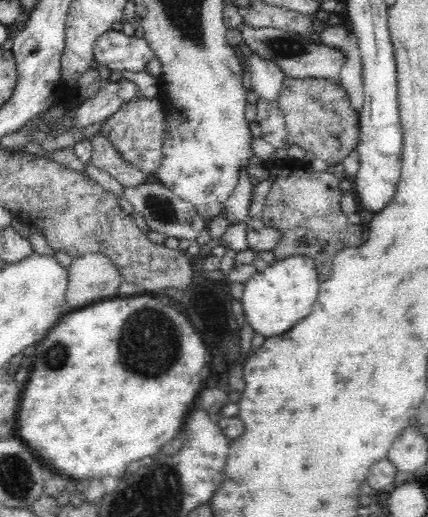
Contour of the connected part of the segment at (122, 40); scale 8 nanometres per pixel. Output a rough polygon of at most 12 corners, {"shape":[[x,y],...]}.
{"shape":[[109,29],[94,59],[111,72],[146,70],[156,58],[145,37]]}

